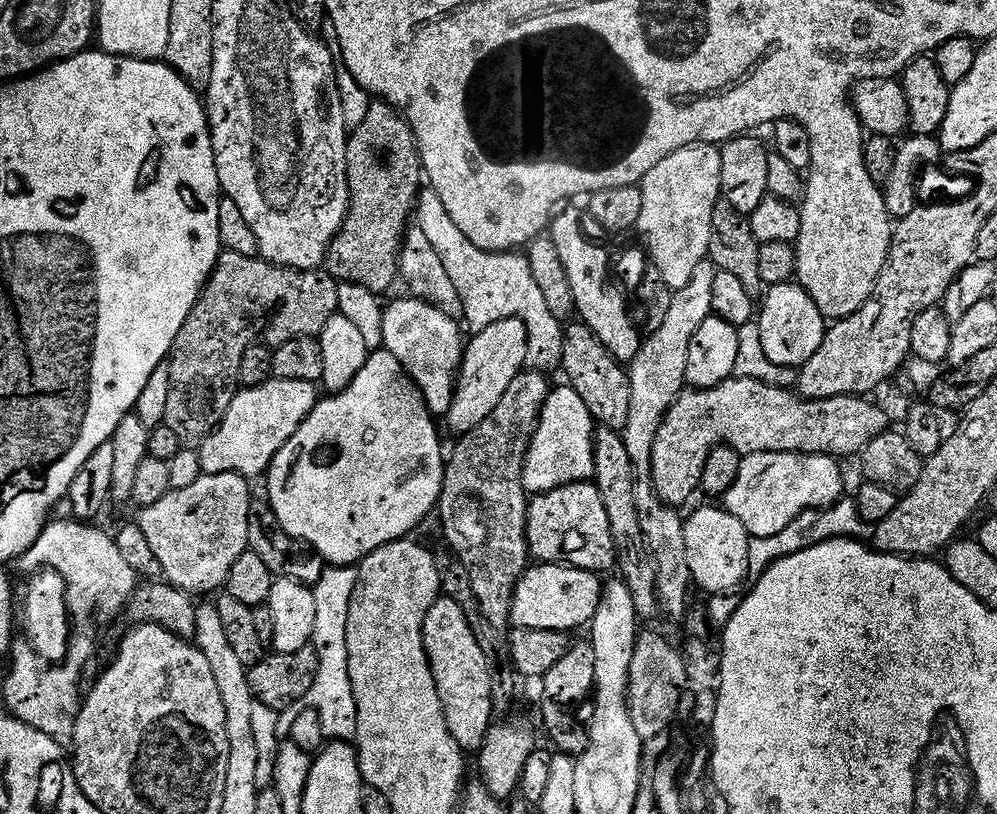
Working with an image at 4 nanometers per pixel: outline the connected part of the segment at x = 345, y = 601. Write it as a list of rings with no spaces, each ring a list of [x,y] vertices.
[[[328,566],[312,588],[314,634],[311,647],[318,654],[318,678],[314,678],[314,686],[310,686],[306,704],[315,710],[318,718],[322,718],[322,730],[332,742],[355,741],[358,730],[358,706],[350,682],[350,654],[346,654],[346,618],[350,618],[350,602],[359,581],[360,573],[355,567]]]

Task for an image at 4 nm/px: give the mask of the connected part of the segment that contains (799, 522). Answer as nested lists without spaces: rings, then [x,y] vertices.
[[[841,498],[828,508],[811,508],[802,514],[798,514],[798,518],[794,518],[794,522],[790,522],[790,526],[786,526],[786,530],[778,530],[778,534],[770,534],[770,538],[754,536],[749,539],[749,577],[753,581],[760,580],[762,574],[771,564],[786,558],[790,554],[798,554],[802,550],[810,550],[810,546],[818,546],[822,542],[830,542],[831,540],[864,538],[869,535],[869,532],[869,525],[864,523],[862,514],[858,514],[855,499]]]

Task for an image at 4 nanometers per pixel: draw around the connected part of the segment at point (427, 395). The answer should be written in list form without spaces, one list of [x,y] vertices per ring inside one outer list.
[[[407,299],[396,300],[392,305],[389,303],[384,309],[383,351],[394,354],[394,358],[402,362],[409,378],[418,385],[420,393],[424,395],[426,406],[437,417],[444,418],[448,415],[452,395],[456,392],[456,377],[460,373],[460,363],[464,360],[466,336],[461,325],[440,308],[424,300]]]

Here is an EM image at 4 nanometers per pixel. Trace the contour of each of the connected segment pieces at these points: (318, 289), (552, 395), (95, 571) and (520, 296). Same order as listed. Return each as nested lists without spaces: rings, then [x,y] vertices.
[[[221,251],[219,258],[216,260],[216,269],[212,271],[212,277],[204,285],[204,289],[200,291],[198,302],[194,306],[194,310],[190,310],[190,314],[186,318],[182,330],[178,330],[178,338],[174,338],[171,353],[166,361],[170,370],[170,399],[166,402],[166,418],[164,419],[164,423],[174,430],[174,434],[178,434],[181,445],[199,445],[219,426],[222,418],[226,418],[226,410],[230,410],[230,402],[234,402],[238,391],[238,385],[240,384],[239,367],[242,364],[242,356],[248,347],[255,345],[257,342],[267,346],[285,344],[299,336],[319,337],[320,332],[326,326],[326,322],[330,322],[330,318],[337,315],[339,289],[340,284],[338,281],[334,277],[329,276],[327,271],[324,270],[303,272],[297,268],[279,268],[278,265],[272,264],[263,258],[251,260],[250,258],[242,258],[242,254]]]
[[[567,386],[553,387],[548,393],[544,408],[540,411],[540,421],[532,444],[528,447],[528,461],[524,464],[524,489],[530,494],[549,492],[567,484],[583,484],[591,481],[596,475],[594,470],[594,442],[598,425],[593,420],[586,402],[578,398],[574,389]]]
[[[75,518],[56,520],[44,525],[42,534],[34,546],[22,558],[23,563],[37,564],[40,570],[57,572],[68,586],[68,615],[74,627],[70,632],[68,653],[58,664],[49,664],[37,652],[25,650],[13,651],[12,673],[4,680],[2,698],[8,711],[17,716],[26,726],[50,734],[54,742],[71,745],[74,738],[74,726],[80,713],[82,691],[80,679],[84,676],[84,667],[92,660],[96,652],[96,628],[92,625],[92,615],[99,610],[100,604],[108,604],[108,612],[116,616],[120,607],[131,601],[137,587],[138,577],[118,551],[115,539],[107,536],[102,529]]]
[[[431,186],[420,189],[414,224],[426,234],[427,241],[434,246],[435,253],[441,258],[446,273],[458,290],[458,298],[461,299],[463,308],[462,320],[466,328],[468,323],[467,331],[475,334],[486,330],[486,326],[494,326],[494,322],[502,322],[506,318],[520,320],[528,331],[527,367],[545,374],[552,374],[555,368],[557,371],[562,365],[566,328],[561,320],[550,314],[550,306],[546,306],[546,297],[542,295],[542,290],[530,271],[527,255],[516,250],[487,252],[474,246],[474,242],[470,242],[470,238],[466,238],[466,234],[458,230],[458,225],[455,224],[454,218],[450,218],[446,206],[442,206],[442,198],[438,198]]]

